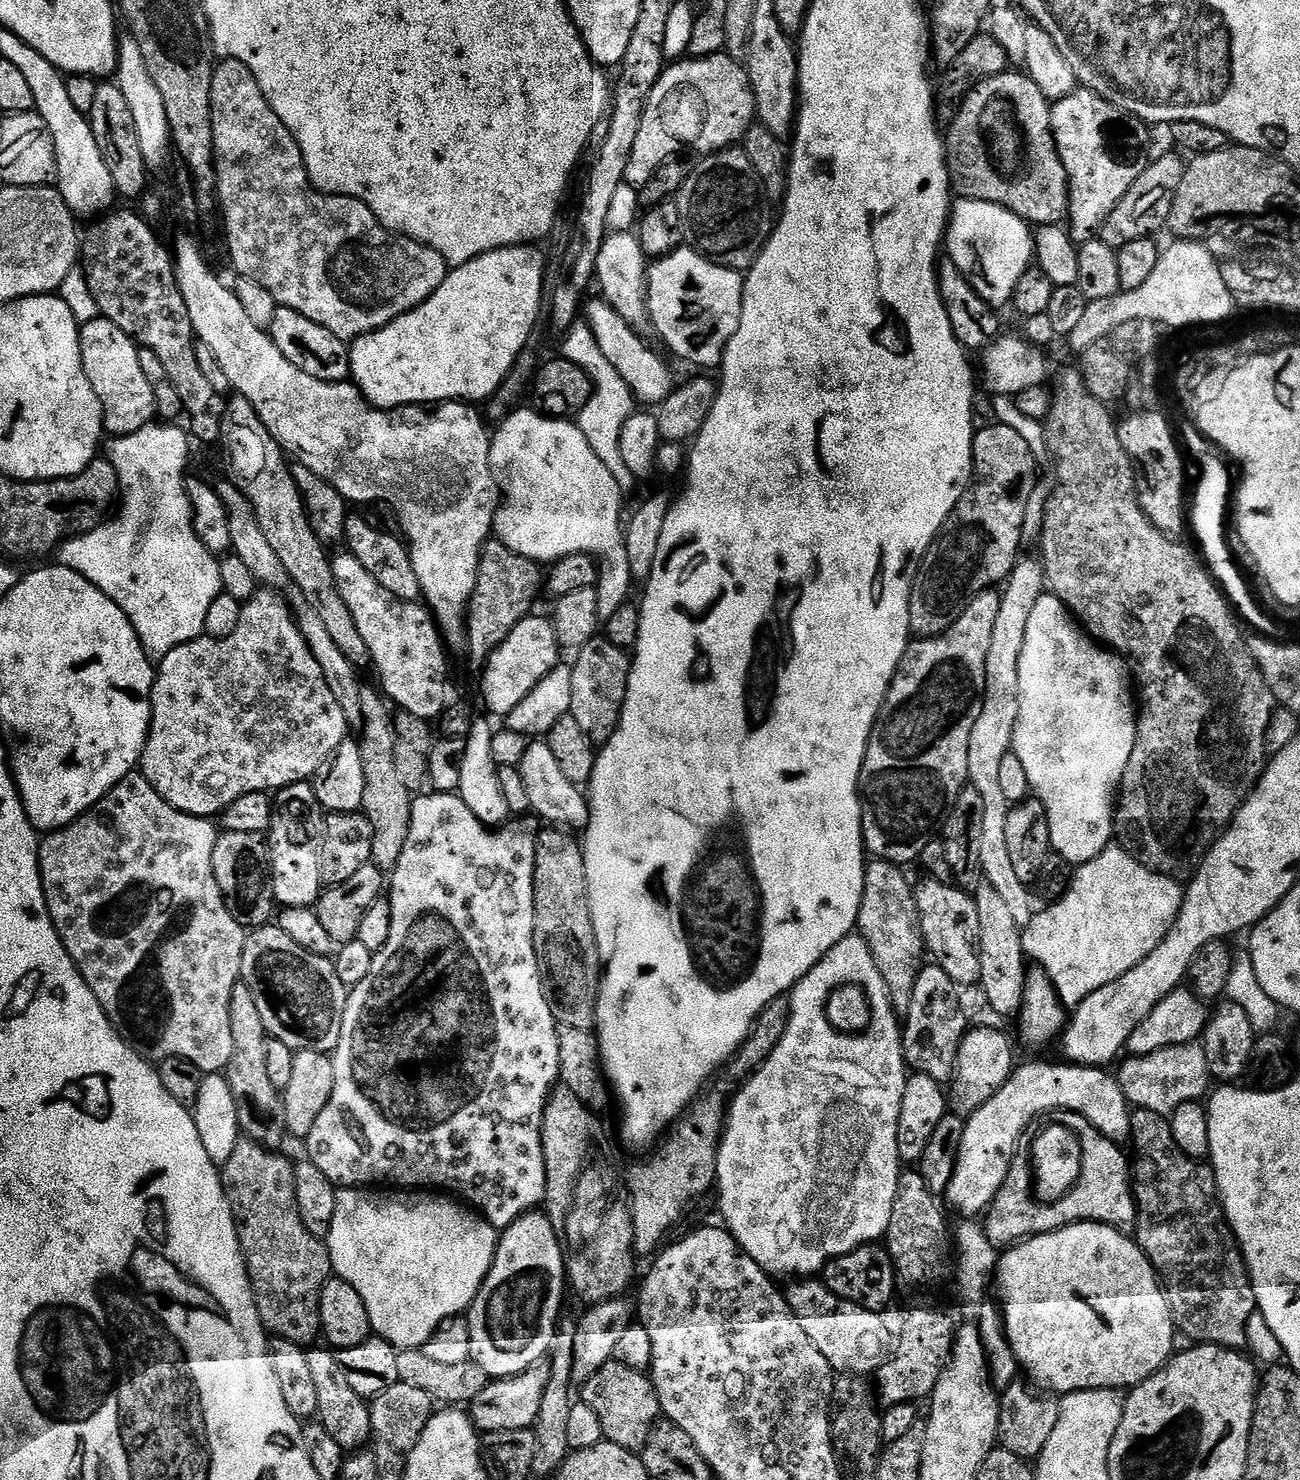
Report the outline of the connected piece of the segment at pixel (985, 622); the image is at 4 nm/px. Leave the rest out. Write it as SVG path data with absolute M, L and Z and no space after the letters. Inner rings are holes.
M989 590L979 592L972 601L962 610L958 622L950 626L942 634L916 638L909 643L907 650L902 654L898 670L888 687L888 693L884 699L884 705L880 707L880 713L876 719L876 725L872 727L872 733L866 746L866 754L860 771L860 817L862 818L862 834L864 835L864 847L875 859L885 860L891 864L908 866L908 863L919 861L922 850L937 835L938 825L947 816L952 803L958 798L958 794L968 784L968 767L970 766L970 730L974 730L974 722L978 722L978 714L982 714L982 702L986 690L986 653L990 650L990 642L994 631L994 622L998 618L998 606L1000 605L1000 592Z

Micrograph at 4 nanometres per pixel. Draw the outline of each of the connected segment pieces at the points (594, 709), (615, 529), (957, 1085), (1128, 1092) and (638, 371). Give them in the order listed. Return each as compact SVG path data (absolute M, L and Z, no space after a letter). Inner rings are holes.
M597 638L586 642L586 646L582 646L575 653L575 656L576 664L571 665L574 694L572 695L572 711L570 714L574 718L574 722L578 722L578 726L582 726L582 734L586 734L586 738L590 738L593 745L602 746L614 734L624 709L628 675L632 669L630 656L625 649L614 646L607 638Z
M521 410L513 411L511 414L499 421L500 428L491 437L492 449L490 450L490 462L492 463L492 470L497 474L502 474L502 492L503 499L501 499L500 506L496 510L496 522L494 525L495 535L506 545L512 552L522 554L526 558L535 560L537 562L555 562L564 556L570 554L582 554L585 552L587 556L593 557L600 569L600 579L596 581L596 593L598 594L598 614L601 621L609 620L614 614L614 610L618 610L623 604L629 603L630 597L634 587L632 578L632 571L630 570L630 557L626 554L626 546L624 545L624 528L622 527L622 516L620 520L620 495L622 489L617 482L614 472L607 468L606 465L598 458L598 454L594 454L593 448L590 446L587 435L575 423L571 424L571 419L568 418L549 418L547 415L536 412L520 412ZM523 440L548 440L548 456L539 456L536 452L519 452L516 447L519 446Z
M976 1028L964 1033L958 1050L956 1072L950 1081L950 1112L954 1116L970 1117L981 1108L1010 1078L1014 1067L1012 1044L996 1028Z
M1196 1042L1170 1046L1149 1056L1132 1056L1121 1066L1118 1079L1122 1094L1133 1109L1145 1108L1166 1117L1171 1117L1178 1106L1203 1101L1210 1092L1206 1054Z
M597 298L589 299L586 304L586 316L588 312L587 331L594 334L594 342L598 342L598 350L606 354L610 366L622 374L626 386L630 386L632 395L636 397L641 405L659 406L667 396L672 393L674 381L672 381L672 372L668 369L668 364L643 340L641 333L632 328L622 314L618 314L608 304L607 300Z

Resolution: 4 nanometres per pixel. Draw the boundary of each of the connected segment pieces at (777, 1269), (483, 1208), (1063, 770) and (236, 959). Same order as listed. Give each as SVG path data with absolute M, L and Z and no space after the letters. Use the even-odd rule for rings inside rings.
M859 934L847 936L838 942L838 946L831 948L792 989L790 1022L786 1026L786 1034L782 1034L782 1042L778 1042L776 1049L768 1055L768 1060L761 1064L758 1071L740 1085L739 1092L729 1103L728 1118L724 1122L715 1183L718 1192L720 1188L720 1212L724 1215L723 1223L740 1243L741 1250L750 1254L750 1258L754 1258L754 1262L758 1262L764 1272L776 1278L812 1278L823 1273L825 1266L834 1258L861 1248L864 1244L879 1241L887 1233L902 1171L898 1154L898 1114L902 1110L902 1094L906 1094L909 1075L910 1069L904 1063L902 1024L890 1002L886 982L882 982L882 974L878 974L878 966L874 966L870 946L866 946Z
M433 791L432 796L424 795L413 799L412 821L406 842L396 867L390 872L390 938L386 938L386 946L373 955L370 974L366 974L366 978L362 978L362 982L358 982L358 986L348 993L342 1018L342 1038L338 1038L336 1051L331 1053L334 1090L330 1094L330 1102L326 1102L326 1110L318 1114L314 1130L310 1130L306 1137L306 1156L334 1185L345 1188L395 1186L400 1190L443 1190L471 1206L497 1230L503 1230L509 1228L519 1216L525 1216L543 1205L546 1158L542 1154L540 1131L544 1107L560 1080L560 1033L550 1010L550 1002L546 1002L538 958L534 954L534 866L538 824L535 819L516 818L499 830L493 830L474 818L470 806L462 802L460 795L437 791Z
M1045 594L1038 598L1034 610L1030 613L1030 623L1026 626L1026 642L1022 642L1022 658L1018 658L1018 722L1014 726L1012 747L1016 757L1022 762L1026 774L1030 777L1030 786L1035 799L1041 800L1050 822L1050 838L1055 855L1069 860L1072 866L1085 864L1100 855L1103 848L1109 847L1114 836L1114 801L1118 796L1120 779L1124 776L1126 762L1130 762L1130 754L1136 741L1137 709L1134 707L1134 688L1130 683L1130 668L1123 656L1101 646L1080 627L1075 616L1057 597Z
M134 770L74 823L59 828L57 832L47 833L40 842L40 877L52 924L77 972L82 974L86 986L94 990L94 998L98 998L102 1010L116 1027L116 1032L143 1060L159 1062L166 1058L186 1058L186 1062L194 1062L194 1066L198 1066L201 1074L223 1073L230 1058L234 1058L230 998L234 994L234 986L241 983L240 967L246 935L243 926L232 917L230 910L226 910L222 890L218 890L218 882L214 878L212 859L218 828L212 824L215 823L211 819L191 816L170 806L170 802L166 802L162 794L158 794L158 790L154 790L154 786L150 786L150 782L146 782L146 778Z

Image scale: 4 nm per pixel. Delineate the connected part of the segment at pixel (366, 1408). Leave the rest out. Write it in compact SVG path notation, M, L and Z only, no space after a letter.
M316 1346L308 1352L310 1371L313 1373L314 1386L318 1389L318 1423L325 1428L331 1438L338 1442L338 1446L345 1453L352 1454L363 1449L372 1439L370 1426L370 1404L363 1396L359 1396L346 1379L346 1370L338 1362L336 1352L327 1347Z

